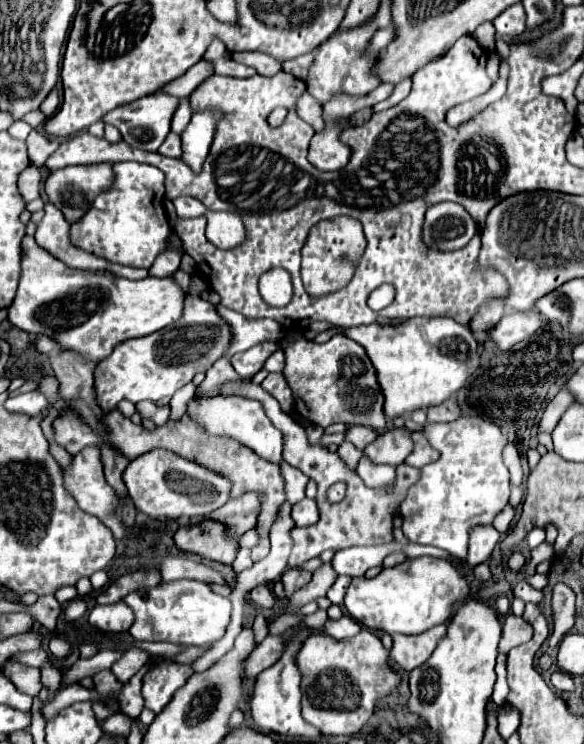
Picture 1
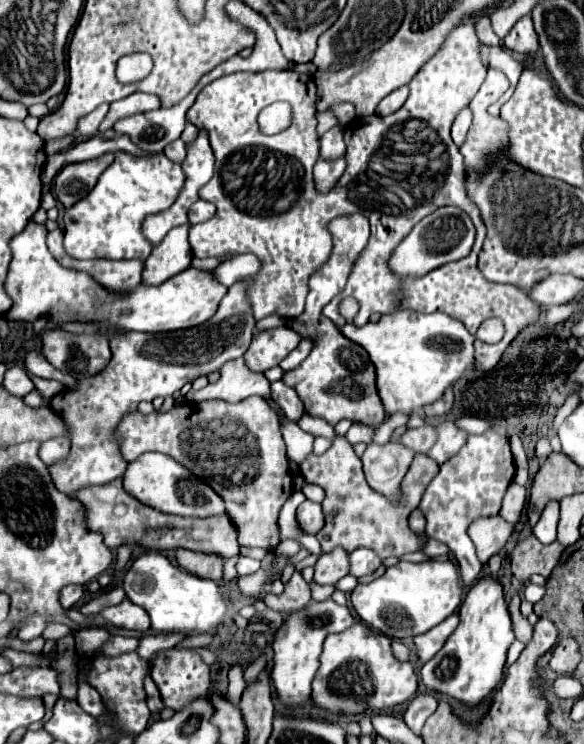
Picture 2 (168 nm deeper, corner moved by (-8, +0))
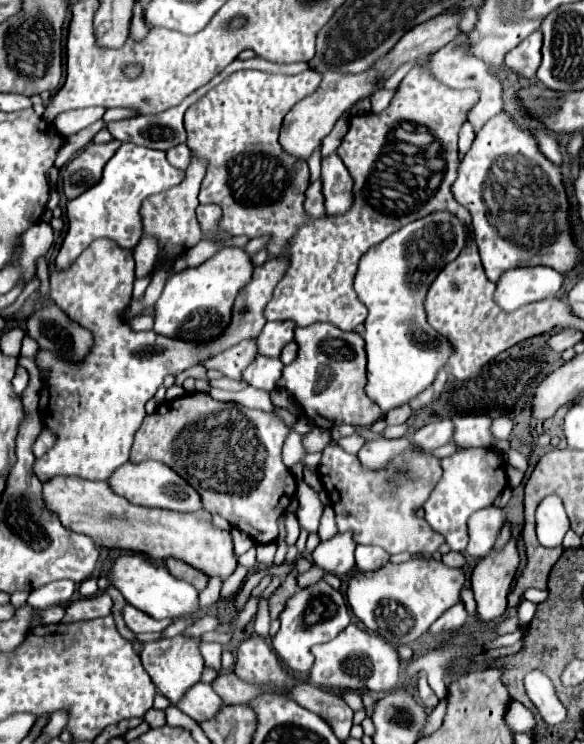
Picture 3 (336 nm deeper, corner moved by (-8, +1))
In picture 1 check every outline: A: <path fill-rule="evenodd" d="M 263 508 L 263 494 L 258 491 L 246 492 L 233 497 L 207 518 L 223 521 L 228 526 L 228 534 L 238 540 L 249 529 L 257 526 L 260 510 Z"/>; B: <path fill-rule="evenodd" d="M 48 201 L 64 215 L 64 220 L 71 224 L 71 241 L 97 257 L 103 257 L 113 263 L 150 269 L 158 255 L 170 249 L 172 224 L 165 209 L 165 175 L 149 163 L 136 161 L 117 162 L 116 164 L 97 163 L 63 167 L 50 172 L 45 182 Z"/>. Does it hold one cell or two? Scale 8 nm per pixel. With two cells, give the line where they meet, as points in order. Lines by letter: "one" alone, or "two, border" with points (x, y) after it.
A: one
B: two, border (113, 164), (114, 183), (91, 203), (77, 223), (71, 224)

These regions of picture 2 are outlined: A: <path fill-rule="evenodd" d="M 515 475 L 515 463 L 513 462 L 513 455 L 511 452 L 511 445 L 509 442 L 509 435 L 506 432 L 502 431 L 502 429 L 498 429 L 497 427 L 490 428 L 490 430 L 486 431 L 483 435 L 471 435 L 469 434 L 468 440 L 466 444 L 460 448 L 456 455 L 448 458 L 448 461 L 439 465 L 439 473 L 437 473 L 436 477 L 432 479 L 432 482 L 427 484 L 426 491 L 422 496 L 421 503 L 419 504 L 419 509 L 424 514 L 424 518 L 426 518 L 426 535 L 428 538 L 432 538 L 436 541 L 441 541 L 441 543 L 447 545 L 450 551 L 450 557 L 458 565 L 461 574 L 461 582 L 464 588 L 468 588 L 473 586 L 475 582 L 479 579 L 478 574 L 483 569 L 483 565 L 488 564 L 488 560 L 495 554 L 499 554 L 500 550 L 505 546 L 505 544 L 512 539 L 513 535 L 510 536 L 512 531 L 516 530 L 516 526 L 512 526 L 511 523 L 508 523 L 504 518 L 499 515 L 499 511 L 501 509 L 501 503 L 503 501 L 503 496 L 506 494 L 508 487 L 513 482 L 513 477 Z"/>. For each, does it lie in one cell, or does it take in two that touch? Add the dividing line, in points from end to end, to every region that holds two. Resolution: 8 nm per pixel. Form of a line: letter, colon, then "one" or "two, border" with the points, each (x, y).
A: two, border (498, 514), (480, 516), (466, 530), (473, 542), (477, 558), (483, 564)

